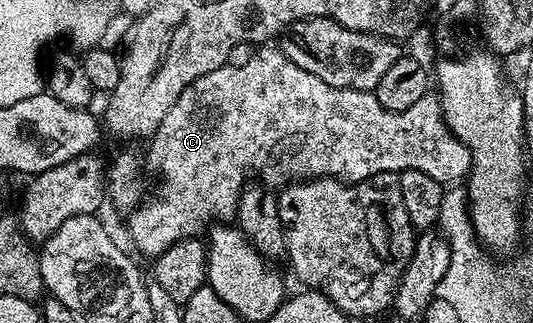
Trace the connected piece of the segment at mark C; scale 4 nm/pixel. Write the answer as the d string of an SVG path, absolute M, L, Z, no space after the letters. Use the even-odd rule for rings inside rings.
M261 48L258 50L261 51L254 58L247 59L242 66L226 64L220 66L215 72L191 83L175 105L169 109L163 124L153 135L151 139L153 147L150 148L149 154L154 172L161 177L161 199L150 210L138 209L132 215L134 218L129 222L129 234L133 237L134 244L143 253L158 256L167 252L176 242L182 242L184 238L196 238L204 235L205 225L208 222L229 222L232 218L234 221L239 214L241 194L250 185L251 180L260 180L269 188L285 188L294 182L315 178L331 178L346 184L356 184L370 181L378 176L397 176L402 170L427 172L427 176L431 176L431 180L442 184L457 184L468 179L469 172L473 169L473 156L469 149L449 130L449 125L445 123L445 114L441 111L441 99L436 93L425 94L423 100L419 100L419 104L413 104L411 108L406 110L388 110L383 108L383 104L379 104L376 93L367 90L344 90L343 88L335 88L331 84L323 84L323 80L319 80L319 76L311 76L311 72L303 72L303 68L299 68L299 64L287 60L287 56L280 48Z

